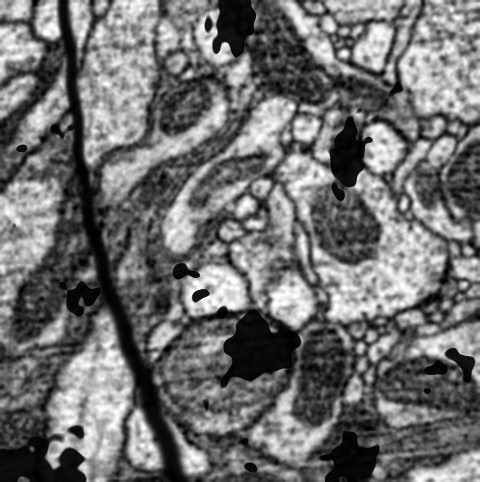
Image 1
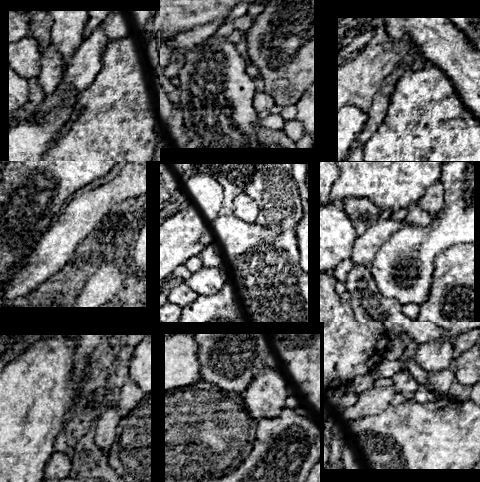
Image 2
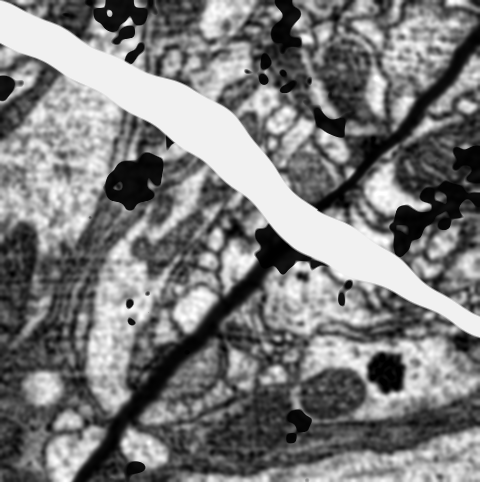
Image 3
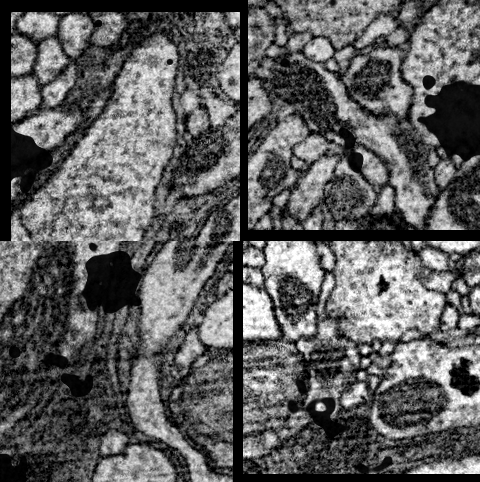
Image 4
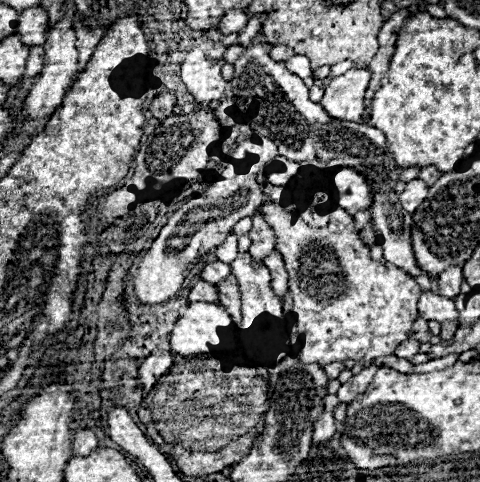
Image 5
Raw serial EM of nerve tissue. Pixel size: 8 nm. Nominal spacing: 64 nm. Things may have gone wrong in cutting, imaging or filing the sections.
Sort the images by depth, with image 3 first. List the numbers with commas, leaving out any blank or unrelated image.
3, 4, 5, 1, 2

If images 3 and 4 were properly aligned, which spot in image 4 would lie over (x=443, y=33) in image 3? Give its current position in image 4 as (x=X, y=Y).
(x=466, y=30)

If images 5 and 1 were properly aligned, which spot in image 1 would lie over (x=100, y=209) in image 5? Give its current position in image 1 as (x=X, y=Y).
(x=117, y=170)

